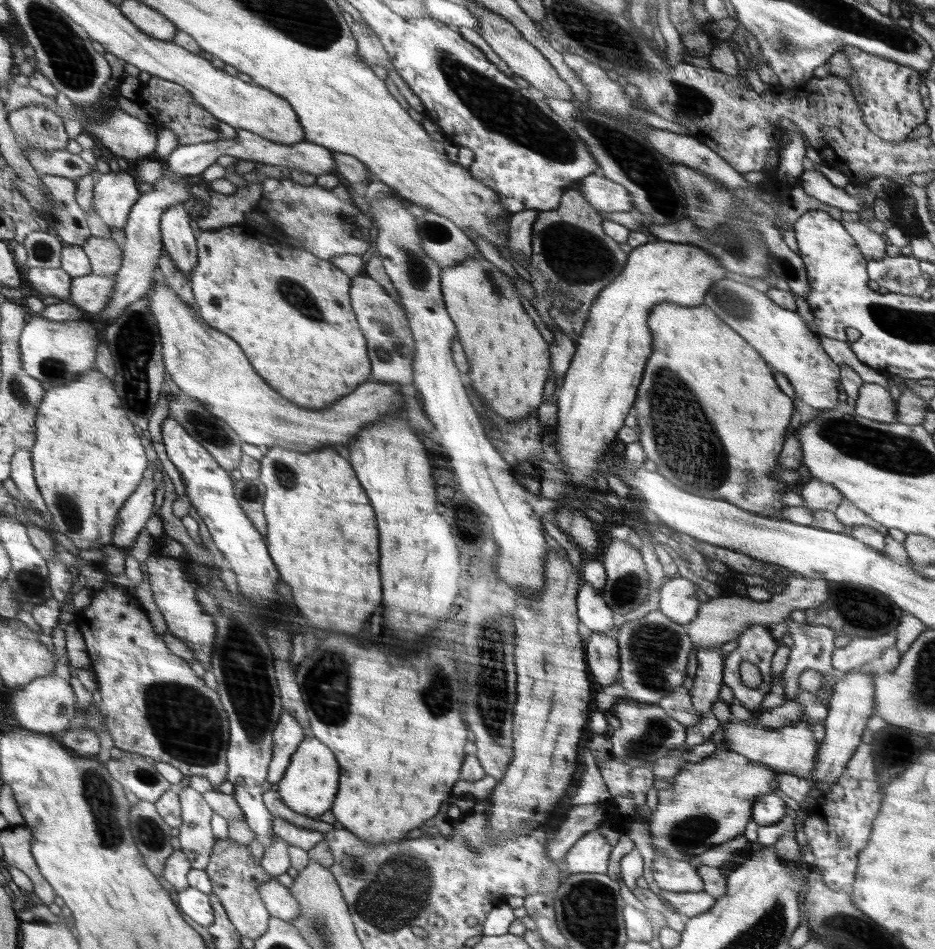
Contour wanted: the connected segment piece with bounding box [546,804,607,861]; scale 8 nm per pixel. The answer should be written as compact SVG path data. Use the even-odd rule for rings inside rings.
M601 804L572 806L566 821L556 830L554 838L550 838L550 843L546 847L549 857L553 861L560 861L582 837L588 832L597 831L600 824L606 821Z

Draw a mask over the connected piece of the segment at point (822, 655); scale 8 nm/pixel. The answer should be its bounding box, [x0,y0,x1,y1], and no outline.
[783,618,837,700]

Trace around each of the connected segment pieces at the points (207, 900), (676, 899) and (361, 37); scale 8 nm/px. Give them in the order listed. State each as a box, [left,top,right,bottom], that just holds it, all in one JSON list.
[[176,887,216,927],[658,890,717,919],[350,21,393,70]]

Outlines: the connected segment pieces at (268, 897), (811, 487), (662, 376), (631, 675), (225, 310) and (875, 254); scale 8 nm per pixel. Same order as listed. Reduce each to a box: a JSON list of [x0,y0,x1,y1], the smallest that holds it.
[[257,880,300,922],[801,478,845,512],[633,302,794,519],[614,610,693,703],[191,222,370,410],[839,215,888,261]]

